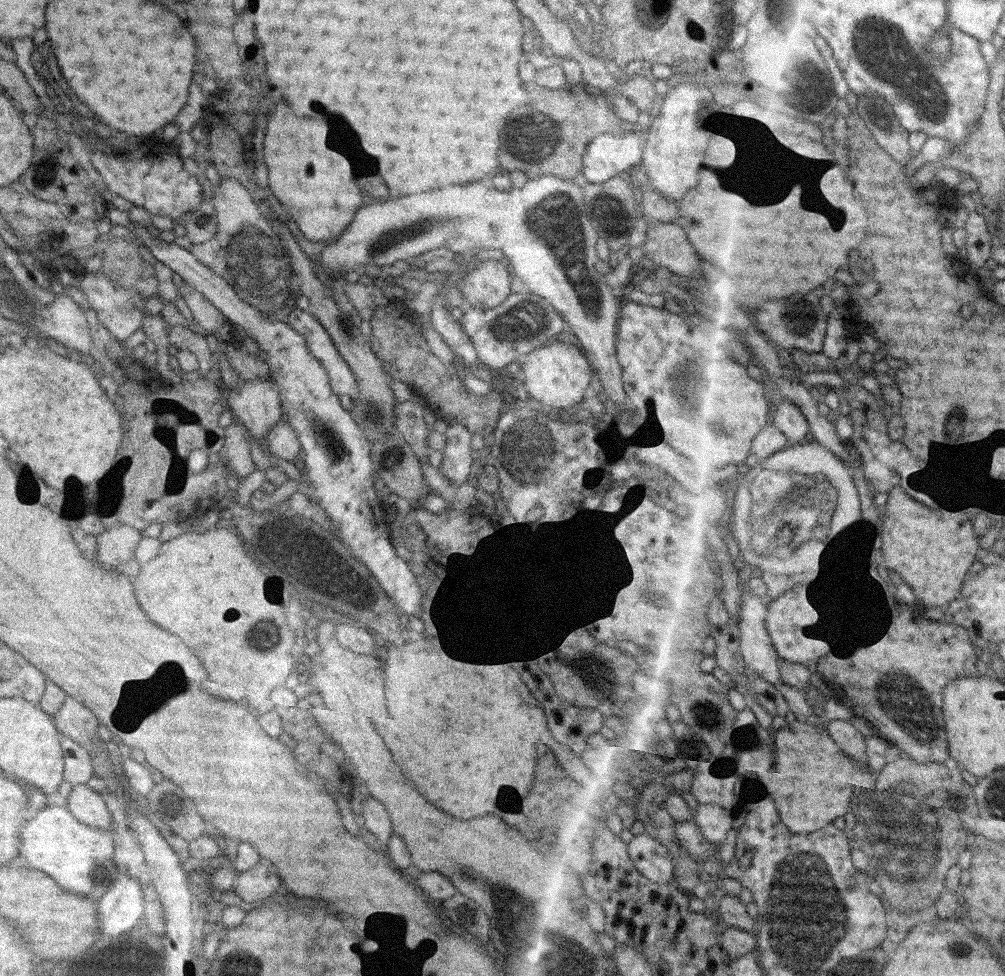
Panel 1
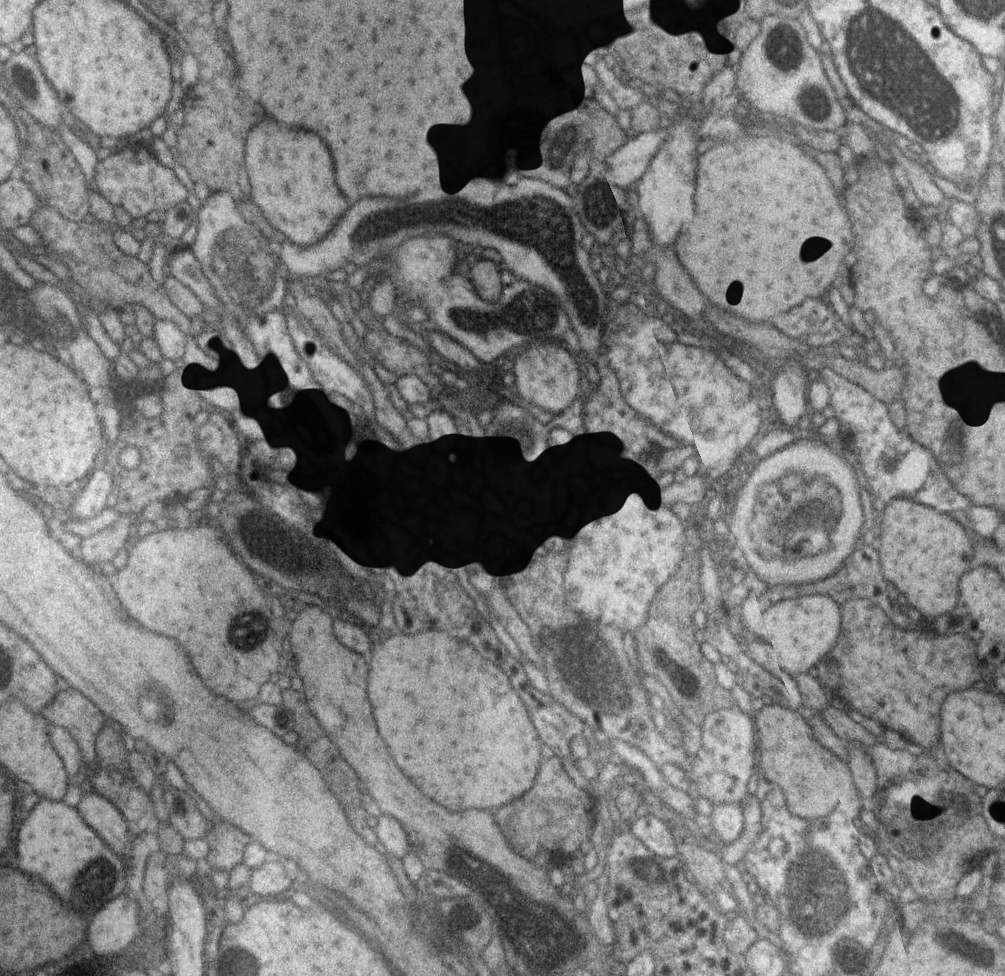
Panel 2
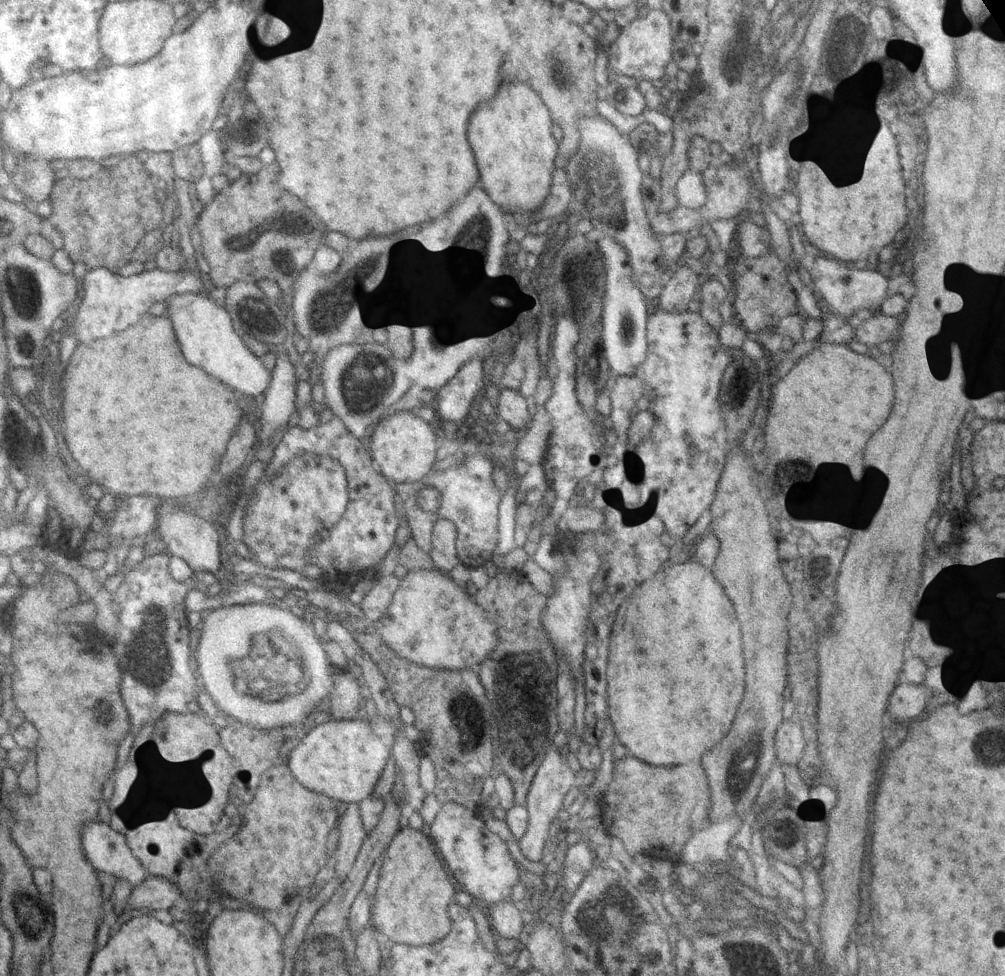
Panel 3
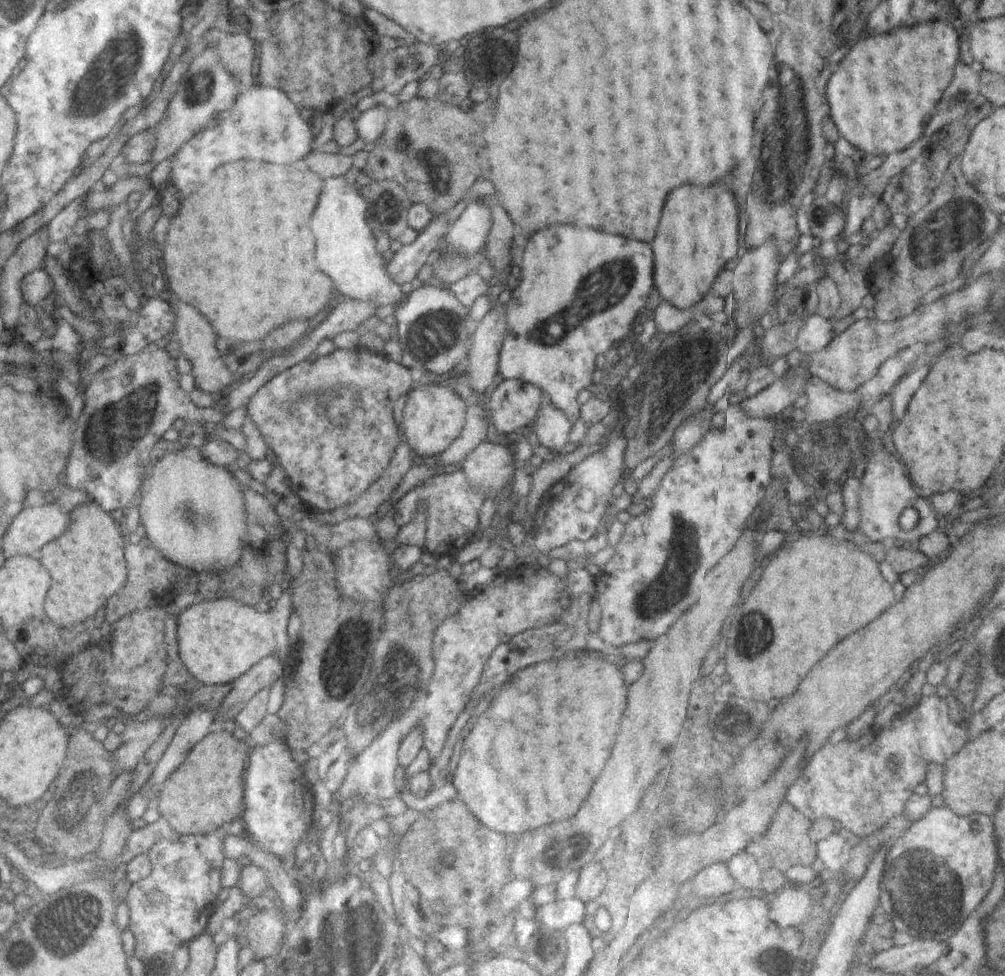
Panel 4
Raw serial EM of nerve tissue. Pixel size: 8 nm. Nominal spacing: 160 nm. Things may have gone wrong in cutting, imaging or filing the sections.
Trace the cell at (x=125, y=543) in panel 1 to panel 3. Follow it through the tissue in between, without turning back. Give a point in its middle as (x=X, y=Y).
(x=880, y=328)

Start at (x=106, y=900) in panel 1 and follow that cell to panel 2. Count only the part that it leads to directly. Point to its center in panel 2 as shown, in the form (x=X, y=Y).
(x=113, y=927)

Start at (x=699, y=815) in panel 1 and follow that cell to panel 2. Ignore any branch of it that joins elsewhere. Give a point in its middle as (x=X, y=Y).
(x=727, y=821)

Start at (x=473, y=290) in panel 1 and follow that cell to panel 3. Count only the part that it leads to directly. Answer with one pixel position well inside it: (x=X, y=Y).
(x=400, y=333)

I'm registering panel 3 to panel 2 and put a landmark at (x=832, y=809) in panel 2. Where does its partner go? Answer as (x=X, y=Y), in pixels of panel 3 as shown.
(x=409, y=951)

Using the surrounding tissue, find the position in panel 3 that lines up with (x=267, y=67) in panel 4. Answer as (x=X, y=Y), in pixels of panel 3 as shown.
(x=67, y=258)

